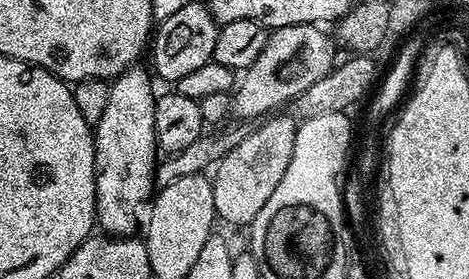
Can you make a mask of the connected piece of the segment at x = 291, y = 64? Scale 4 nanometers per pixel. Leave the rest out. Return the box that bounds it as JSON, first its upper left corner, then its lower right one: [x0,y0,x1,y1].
[231,24,335,119]

